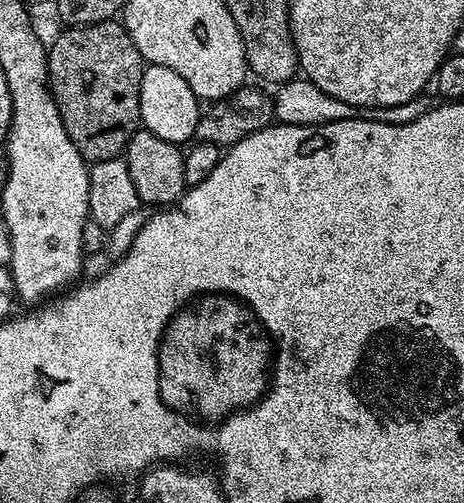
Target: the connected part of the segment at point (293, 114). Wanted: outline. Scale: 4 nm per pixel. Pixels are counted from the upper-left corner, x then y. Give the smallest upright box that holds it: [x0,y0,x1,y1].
[273,76,432,126]

